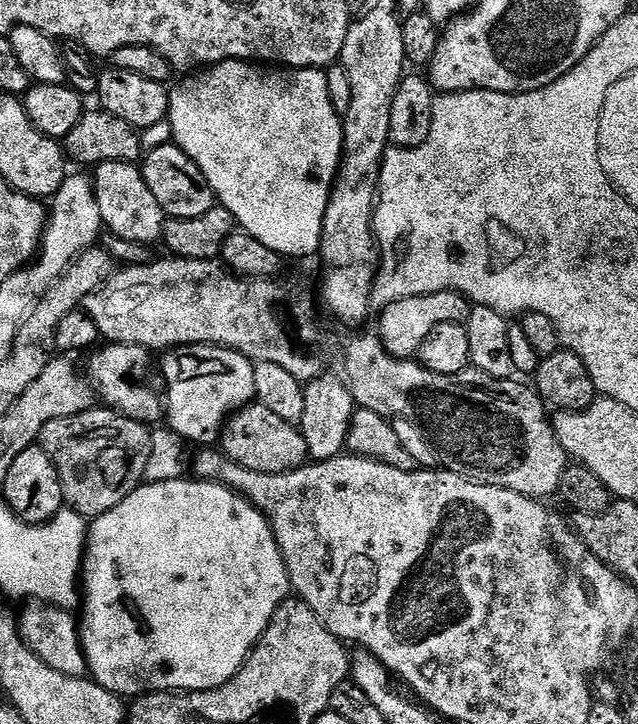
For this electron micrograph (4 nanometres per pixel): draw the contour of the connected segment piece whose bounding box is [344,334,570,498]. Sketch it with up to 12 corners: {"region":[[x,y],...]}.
{"region":[[344,348],[361,408],[447,471],[555,497],[570,457],[535,387]]}

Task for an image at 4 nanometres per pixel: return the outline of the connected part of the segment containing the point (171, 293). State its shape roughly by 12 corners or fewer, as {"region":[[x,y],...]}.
{"region":[[216,260],[119,269],[105,341],[194,344],[317,379],[313,289]]}

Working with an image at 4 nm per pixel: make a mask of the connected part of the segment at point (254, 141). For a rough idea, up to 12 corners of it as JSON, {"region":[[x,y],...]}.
{"region":[[224,60],[172,139],[281,258],[316,256],[344,152],[327,71]]}

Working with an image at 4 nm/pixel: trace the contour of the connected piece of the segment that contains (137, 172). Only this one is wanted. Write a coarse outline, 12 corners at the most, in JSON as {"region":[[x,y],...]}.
{"region":[[136,164],[95,165],[104,228],[159,245],[166,217]]}

